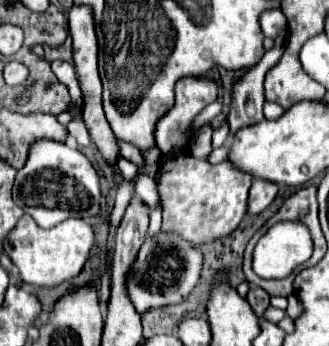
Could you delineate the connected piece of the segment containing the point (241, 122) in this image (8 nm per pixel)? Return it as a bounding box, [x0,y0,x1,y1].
[229,33,285,133]

